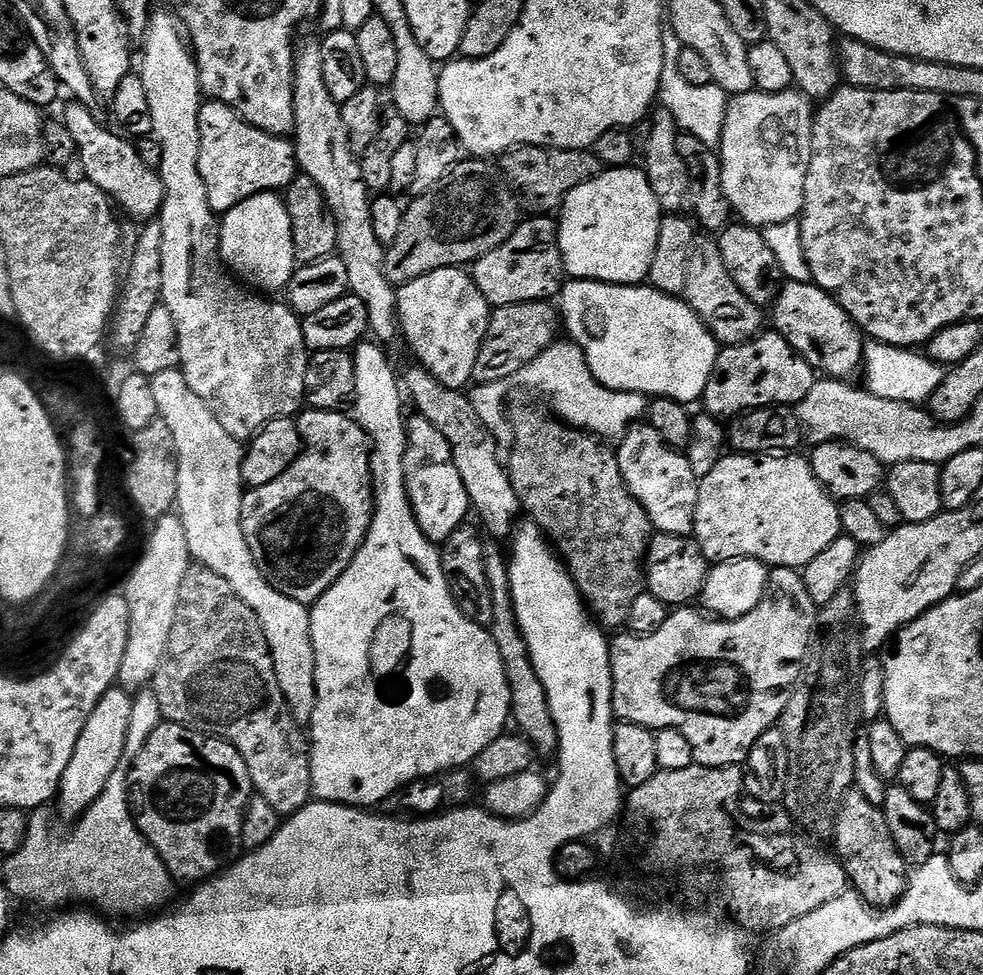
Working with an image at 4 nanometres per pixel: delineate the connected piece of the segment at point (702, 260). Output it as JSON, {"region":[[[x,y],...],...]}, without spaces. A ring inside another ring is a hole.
{"region":[[[698,234],[694,238],[694,246],[690,250],[690,266],[686,270],[686,290],[683,299],[696,312],[700,321],[712,331],[712,337],[724,346],[752,340],[760,335],[766,324],[766,316],[762,309],[750,302],[750,298],[746,298],[746,294],[738,290],[738,286],[734,286],[734,278],[730,278],[730,273],[726,271],[726,262],[722,262],[719,243],[708,234]]]}

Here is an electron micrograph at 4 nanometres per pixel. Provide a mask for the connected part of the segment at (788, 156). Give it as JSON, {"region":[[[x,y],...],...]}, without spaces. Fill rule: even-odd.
{"region":[[[796,90],[757,92],[729,99],[722,138],[718,145],[722,186],[733,213],[753,228],[766,229],[772,224],[795,220],[804,210],[804,187],[812,157],[814,108],[807,96]]]}

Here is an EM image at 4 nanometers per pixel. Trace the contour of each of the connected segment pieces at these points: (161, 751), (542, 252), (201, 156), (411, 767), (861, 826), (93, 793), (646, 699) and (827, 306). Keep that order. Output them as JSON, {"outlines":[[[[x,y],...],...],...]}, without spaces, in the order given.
{"outlines":[[[[160,723],[128,769],[128,802],[138,830],[160,855],[173,881],[185,880],[188,886],[220,875],[241,855],[242,818],[253,795],[250,770],[236,747],[184,724]]],[[[532,214],[521,219],[514,234],[510,234],[498,250],[482,254],[482,258],[471,265],[470,275],[492,308],[548,302],[559,297],[566,283],[566,273],[557,221],[548,214]]],[[[201,103],[198,126],[198,170],[202,174],[212,211],[217,214],[229,212],[259,192],[279,193],[286,190],[298,174],[295,143],[258,130],[253,124],[246,123],[228,104]]],[[[361,342],[352,352],[354,374],[356,375],[356,395],[354,397],[355,419],[364,433],[368,435],[368,443],[372,454],[370,470],[374,481],[374,507],[370,530],[364,539],[364,545],[350,562],[350,566],[336,579],[311,605],[312,621],[310,622],[310,638],[314,642],[314,686],[316,687],[316,705],[310,725],[310,751],[312,754],[312,795],[317,801],[326,804],[347,804],[349,808],[371,809],[383,805],[390,794],[404,788],[410,782],[423,780],[426,776],[436,776],[440,772],[448,772],[452,768],[463,768],[471,765],[494,742],[494,738],[505,735],[507,724],[510,724],[512,703],[510,702],[510,686],[506,678],[506,670],[502,662],[502,654],[498,654],[498,646],[494,642],[491,631],[485,625],[474,622],[454,598],[450,586],[446,582],[446,574],[442,570],[440,548],[431,544],[422,534],[418,522],[414,518],[414,510],[410,506],[410,498],[404,485],[404,455],[408,445],[406,429],[406,411],[400,405],[402,400],[402,384],[398,372],[392,369],[388,356],[379,343]]],[[[849,792],[836,816],[835,840],[834,852],[846,870],[849,885],[866,903],[888,908],[900,901],[908,885],[910,864],[898,850],[881,808],[866,802],[861,792]]],[[[114,686],[106,690],[106,694],[102,694],[102,702],[94,706],[94,714],[90,714],[78,738],[78,746],[74,746],[74,755],[66,765],[66,774],[62,774],[58,805],[68,822],[75,822],[83,816],[84,811],[100,797],[102,790],[106,790],[106,782],[110,782],[114,770],[118,770],[118,762],[125,760],[126,734],[130,734],[130,718],[134,714],[133,699],[133,693]]],[[[772,568],[768,577],[768,588],[764,592],[762,602],[758,602],[758,606],[754,606],[754,610],[750,610],[750,614],[746,614],[737,620],[725,620],[723,618],[713,618],[703,611],[700,611],[701,613],[695,612],[694,609],[695,607],[692,606],[677,607],[675,611],[668,615],[666,622],[662,626],[658,626],[658,630],[654,630],[654,634],[649,636],[620,634],[624,636],[611,641],[612,710],[615,719],[626,724],[641,724],[643,728],[653,730],[662,728],[682,730],[682,734],[686,734],[690,746],[694,746],[696,763],[701,764],[703,768],[734,768],[747,761],[749,754],[752,753],[754,742],[758,742],[758,738],[769,732],[780,717],[784,715],[786,702],[790,702],[792,690],[796,686],[796,681],[800,678],[813,639],[818,632],[818,605],[814,602],[814,598],[810,598],[810,590],[806,590],[803,575],[797,569]]],[[[788,280],[781,283],[780,292],[770,306],[770,324],[774,331],[796,351],[811,368],[815,368],[821,377],[847,381],[855,372],[861,371],[864,363],[865,337],[853,324],[846,310],[826,290],[811,282]]]]}

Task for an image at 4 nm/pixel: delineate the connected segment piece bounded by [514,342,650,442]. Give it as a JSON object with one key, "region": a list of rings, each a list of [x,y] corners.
{"region":[[[571,342],[552,344],[542,355],[534,358],[534,362],[518,370],[514,380],[524,388],[541,392],[552,403],[551,411],[564,423],[582,428],[608,442],[619,441],[633,424],[643,421],[650,403],[649,397],[641,393],[619,392],[598,383],[584,352]]]}

